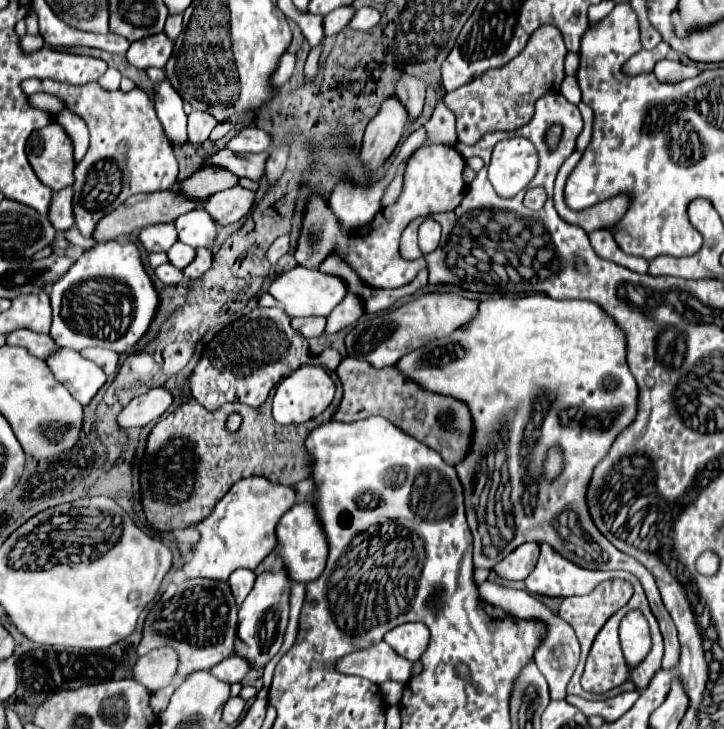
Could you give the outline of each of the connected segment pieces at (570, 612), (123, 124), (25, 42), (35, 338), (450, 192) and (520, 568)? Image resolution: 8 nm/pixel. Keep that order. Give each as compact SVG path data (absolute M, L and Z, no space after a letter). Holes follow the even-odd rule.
M611 579L611 581L601 583L601 585L599 585L595 591L591 591L589 595L583 595L583 597L567 597L567 599L563 599L563 603L561 603L561 607L559 607L559 617L565 619L565 621L575 629L581 647L579 664L576 667L575 675L573 675L571 683L569 683L569 687L567 687L567 693L575 693L575 695L581 695L581 697L585 699L597 701L613 698L622 692L636 689L635 686L627 686L625 689L621 689L620 685L619 689L616 687L605 694L596 694L596 698L593 698L593 693L591 694L587 691L583 691L583 687L579 685L579 679L581 679L586 659L596 635L601 631L601 627L607 623L607 619L609 619L611 615L615 615L615 613L631 599L631 595L633 595L633 589L631 589L631 585L629 585L627 581ZM575 621L577 621L577 623L575 623Z
M25 79L21 89L27 95L43 91L61 97L67 103L67 109L83 117L89 127L91 145L87 155L75 165L73 185L75 225L85 237L93 237L93 231L103 215L117 209L127 197L137 193L165 191L177 183L177 159L155 115L153 101L141 87L123 93L107 91L99 83L87 83L85 87L65 87L49 79Z
M25 35L21 39L21 45L23 45L23 51L35 51L35 49L43 47L43 37L41 35Z
M19 329L19 331L13 331L11 335L7 335L7 345L21 345L39 359L47 359L49 355L53 355L53 351L59 351L57 343L53 343L53 339L49 335L41 335L41 333L29 331L29 329Z
M429 145L421 147L413 157L409 159L409 175L407 179L403 177L403 189L395 205L383 209L371 223L359 227L353 233L345 233L339 229L337 221L333 219L327 203L323 197L313 197L305 215L303 231L295 249L295 259L303 267L319 267L319 263L331 253L337 251L349 265L359 273L359 277L379 289L393 289L409 283L417 271L425 267L423 259L417 261L405 261L399 255L399 237L403 229L415 219L415 217L425 217L429 213L441 213L441 211L451 211L455 209L463 195L465 195L465 185L461 179L463 171L463 157L455 151L455 147L449 145Z
M523 543L515 551L511 551L501 563L497 563L493 569L511 581L523 581L533 571L539 559L539 543Z

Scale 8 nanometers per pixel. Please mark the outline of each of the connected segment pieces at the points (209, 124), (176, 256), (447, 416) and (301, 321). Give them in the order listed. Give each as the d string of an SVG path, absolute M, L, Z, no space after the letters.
M193 111L189 115L189 141L195 145L207 141L207 137L215 125L217 125L217 121L213 119L213 115L209 115L205 111Z
M175 243L169 251L169 263L175 265L177 269L185 269L193 259L195 259L195 249L193 247L187 247L185 243Z
M345 357L337 367L337 375L343 383L343 401L333 419L359 421L365 417L381 415L393 421L405 433L413 435L421 443L435 449L453 467L459 465L469 455L475 427L471 411L463 401L425 391L421 385L405 377L397 365L375 369L371 363Z
M297 317L297 319L291 319L291 323L307 339L311 339L311 337L319 337L325 331L327 319L325 317Z

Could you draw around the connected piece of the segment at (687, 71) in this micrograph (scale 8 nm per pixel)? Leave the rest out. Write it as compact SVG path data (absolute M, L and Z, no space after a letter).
M657 61L655 63L655 69L653 69L655 77L661 81L661 83L679 83L683 79L689 79L689 77L695 77L699 73L697 67L687 67L679 61Z

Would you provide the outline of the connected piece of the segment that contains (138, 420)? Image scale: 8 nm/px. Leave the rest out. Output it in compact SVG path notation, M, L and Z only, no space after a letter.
M159 385L145 395L135 397L119 415L119 425L125 429L141 429L147 423L159 419L173 403L173 393Z

